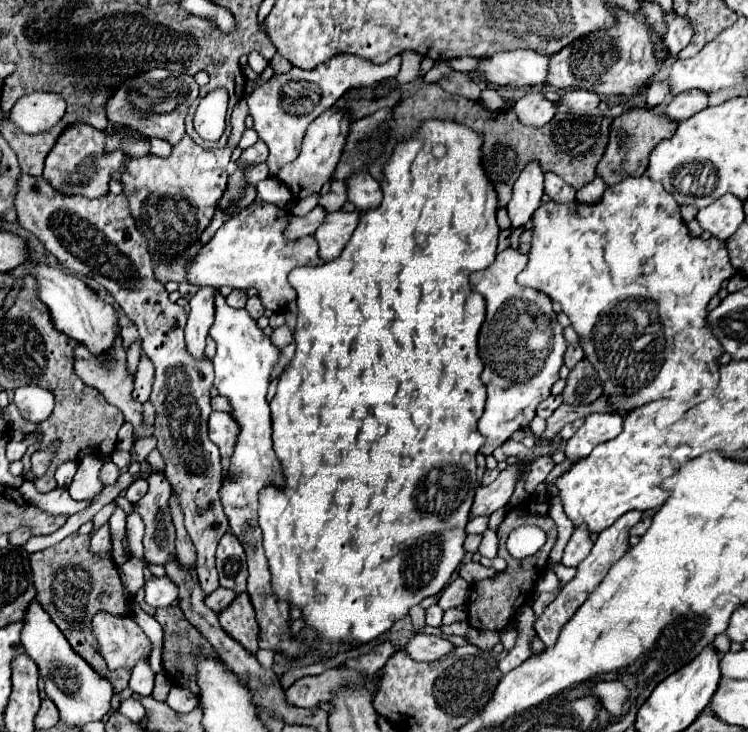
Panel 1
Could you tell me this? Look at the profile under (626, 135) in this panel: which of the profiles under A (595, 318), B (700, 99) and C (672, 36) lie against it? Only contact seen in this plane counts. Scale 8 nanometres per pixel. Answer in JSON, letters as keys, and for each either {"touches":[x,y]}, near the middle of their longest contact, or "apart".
{"A":{"touches":[624,177]},"B":{"touches":[670,117]},"C":"apart"}

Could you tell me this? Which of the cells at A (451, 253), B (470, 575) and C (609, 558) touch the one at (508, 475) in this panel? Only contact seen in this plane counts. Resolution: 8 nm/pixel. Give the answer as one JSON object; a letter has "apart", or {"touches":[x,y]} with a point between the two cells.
{"A":{"touches":[473,500]},"B":"apart","C":"apart"}

